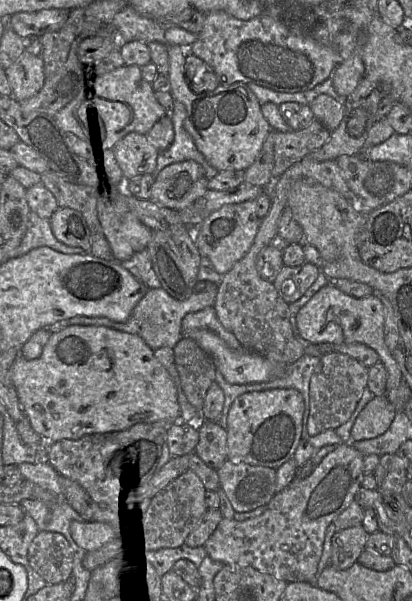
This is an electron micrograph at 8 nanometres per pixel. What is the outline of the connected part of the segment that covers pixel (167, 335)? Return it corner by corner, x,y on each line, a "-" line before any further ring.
163,288
148,289
146,294
138,302
132,311
131,316
125,322
115,322
105,317
86,317
75,316
68,320
61,321
59,325
48,328
52,334
58,328
64,328
71,325
94,325
105,326
118,331
139,335
147,345
156,350
160,347
173,347
182,339
182,320
188,313
198,312
207,307
213,307
217,289
204,289
202,292
192,292
188,299
179,301
172,298

